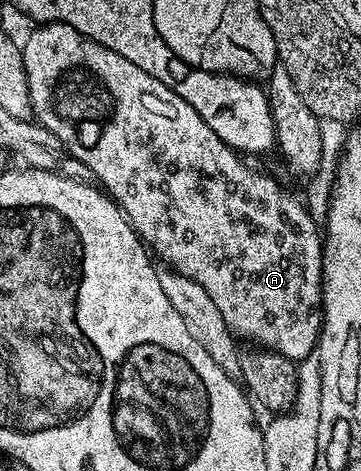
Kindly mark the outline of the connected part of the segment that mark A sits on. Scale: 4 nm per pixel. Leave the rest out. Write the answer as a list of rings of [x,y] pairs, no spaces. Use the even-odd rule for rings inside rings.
[[[42,23],[35,29],[37,31],[22,43],[26,81],[35,122],[50,129],[50,133],[54,133],[54,137],[62,141],[64,150],[68,154],[73,155],[78,161],[82,161],[82,165],[92,170],[95,182],[124,212],[128,222],[132,224],[137,235],[144,240],[157,260],[160,258],[171,270],[182,273],[184,277],[190,277],[190,281],[198,281],[198,285],[202,285],[202,289],[210,293],[210,298],[214,300],[214,305],[218,305],[218,310],[221,311],[233,336],[241,340],[242,338],[249,339],[247,341],[249,344],[265,347],[267,351],[276,351],[293,361],[309,358],[317,350],[322,330],[320,278],[324,253],[317,220],[312,218],[307,206],[301,200],[299,203],[278,180],[271,179],[260,171],[251,171],[243,163],[245,160],[232,148],[227,147],[218,137],[218,133],[214,133],[214,129],[210,129],[210,125],[206,125],[206,121],[198,117],[198,113],[194,113],[191,105],[186,105],[186,101],[182,101],[178,93],[162,85],[158,77],[150,77],[150,73],[138,69],[134,61],[126,61],[126,57],[114,53],[114,49],[106,49],[106,45],[87,39],[82,33],[78,33],[78,29],[65,23]]]

